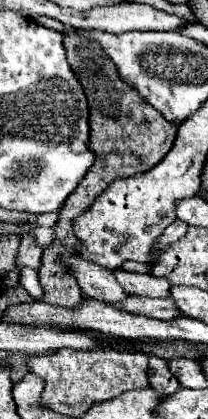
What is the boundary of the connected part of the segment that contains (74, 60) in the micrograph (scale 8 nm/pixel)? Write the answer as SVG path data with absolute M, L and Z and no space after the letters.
M74 30L66 32L64 46L68 50L68 62L74 68L74 72L78 74L78 80L82 82L86 98L88 98L90 128L92 128L90 144L98 156L98 160L92 166L92 170L88 170L84 180L78 184L74 194L70 194L70 198L64 202L64 206L60 210L60 220L56 222L54 230L56 230L56 244L66 242L66 246L74 246L76 250L80 250L80 244L72 232L72 220L76 216L80 216L88 206L92 206L92 202L114 180L128 178L138 172L144 172L146 168L156 166L170 152L170 148L176 140L178 128L174 124L166 122L158 110L156 110L156 118L150 116L154 110L146 110L146 108L152 108L152 106L148 106L126 82L122 82L118 78L116 66L102 52L102 48L98 48L94 42L78 36L76 32L72 34L72 32Z

